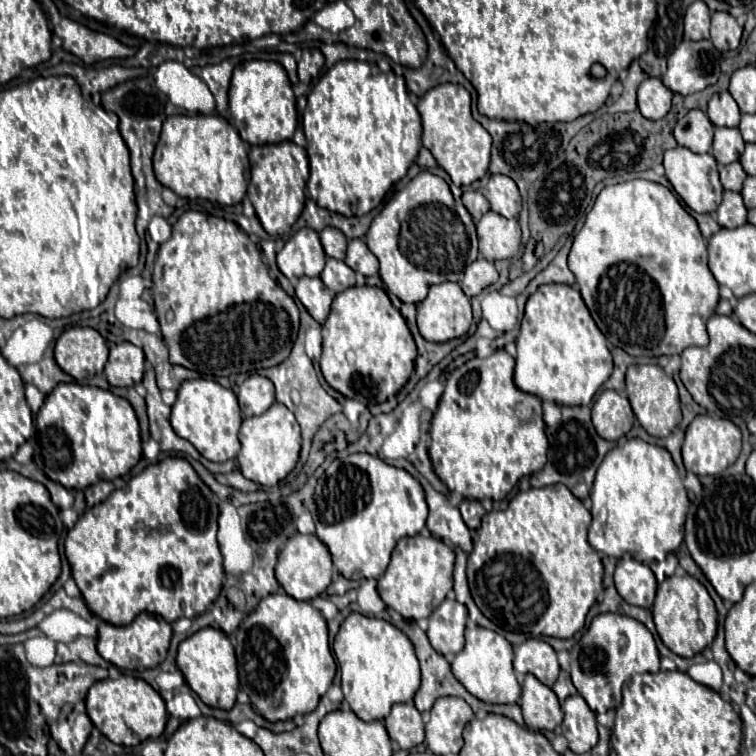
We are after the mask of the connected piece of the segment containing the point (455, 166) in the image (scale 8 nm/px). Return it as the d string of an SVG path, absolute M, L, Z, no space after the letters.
M437 85L419 99L417 109L423 121L423 145L449 173L451 181L459 187L479 181L489 167L491 135L473 119L469 91L463 85Z

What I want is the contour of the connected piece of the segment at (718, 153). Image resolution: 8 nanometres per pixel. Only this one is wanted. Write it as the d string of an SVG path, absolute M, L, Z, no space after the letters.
M717 127L715 129L715 139L713 139L713 155L717 163L727 165L733 163L741 157L745 147L745 141L739 133L739 129L729 129L729 127Z

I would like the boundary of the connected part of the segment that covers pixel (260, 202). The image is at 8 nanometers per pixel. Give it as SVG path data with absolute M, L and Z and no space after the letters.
M293 141L279 145L252 146L249 151L250 179L246 197L253 203L255 213L269 235L287 233L303 211L306 182L309 177L309 160L305 148Z

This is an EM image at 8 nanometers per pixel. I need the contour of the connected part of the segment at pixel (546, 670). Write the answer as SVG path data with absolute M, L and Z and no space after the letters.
M527 639L525 643L517 645L513 665L517 673L533 673L547 687L553 687L559 675L557 653L549 643L541 639Z

